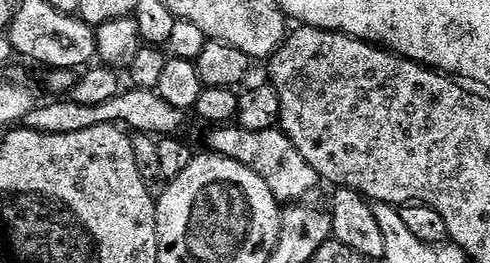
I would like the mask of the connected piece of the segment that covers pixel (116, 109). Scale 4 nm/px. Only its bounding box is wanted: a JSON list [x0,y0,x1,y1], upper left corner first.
[23,89,183,137]

